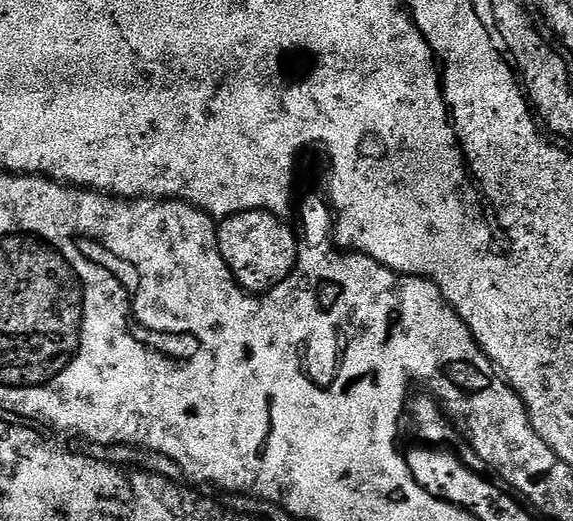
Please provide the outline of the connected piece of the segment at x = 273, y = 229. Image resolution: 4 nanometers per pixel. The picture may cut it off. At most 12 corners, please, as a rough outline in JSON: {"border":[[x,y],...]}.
{"border":[[279,215],[221,219],[219,250],[249,293],[267,293],[299,258]]}

